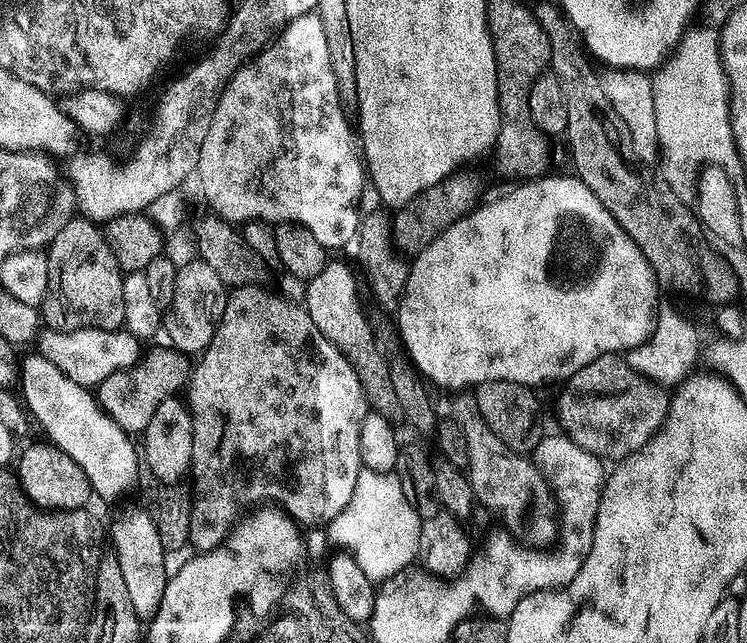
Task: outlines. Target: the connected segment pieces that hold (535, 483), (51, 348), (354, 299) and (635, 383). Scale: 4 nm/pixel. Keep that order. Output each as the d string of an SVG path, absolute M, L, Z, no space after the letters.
M468 398L456 408L454 419L459 424L462 434L466 434L466 447L470 453L470 462L466 477L472 483L472 495L475 503L489 508L501 520L503 531L507 532L517 545L528 550L548 550L552 543L557 543L562 532L562 513L552 491L552 485L543 472L527 455L511 452L486 426L482 414L476 408L475 399Z
M83 328L73 332L41 331L38 337L39 355L45 356L66 378L85 386L101 384L110 374L115 372L127 372L129 368L135 368L141 363L141 341L131 336L129 332L117 330L98 330L97 328Z
M329 259L322 270L318 270L318 274L307 281L302 303L310 318L314 318L314 326L318 326L318 330L322 330L322 334L326 334L326 338L338 346L341 354L348 357L350 366L354 366L354 374L358 374L358 382L362 382L362 390L371 411L389 418L399 417L400 408L391 381L393 369L388 366L388 360L372 333L372 324L360 301L360 288L356 285L355 274L342 261Z
M620 354L594 358L590 366L582 366L578 374L571 376L563 388L564 397L560 400L563 435L582 446L582 450L608 462L625 460L647 448L668 417L670 396L664 393L665 385L635 372Z

